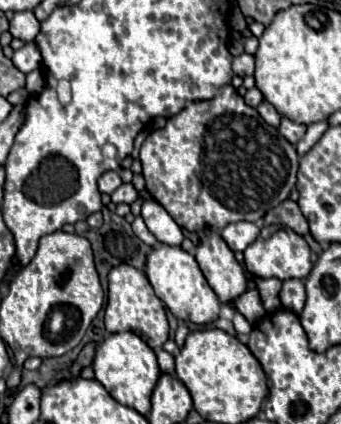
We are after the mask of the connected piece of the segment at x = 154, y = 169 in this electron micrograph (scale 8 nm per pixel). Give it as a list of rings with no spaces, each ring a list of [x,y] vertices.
[[[227,84],[217,90],[211,100],[199,100],[183,108],[167,120],[167,126],[151,132],[143,146],[139,160],[143,164],[143,178],[151,196],[175,218],[181,228],[203,230],[205,226],[223,230],[231,222],[257,222],[289,198],[295,186],[299,156],[295,146],[285,140],[277,128],[269,126],[255,108],[249,108],[237,90]]]

